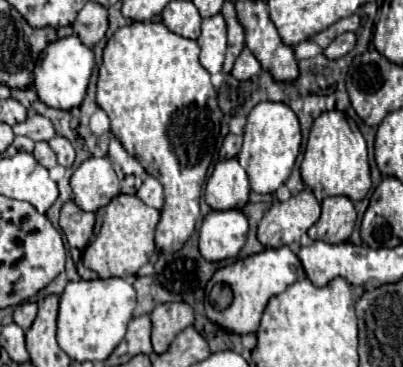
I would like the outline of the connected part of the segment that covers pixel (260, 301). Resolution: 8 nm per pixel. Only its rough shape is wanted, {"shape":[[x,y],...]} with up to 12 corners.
{"shape":[[288,247],[238,259],[208,281],[234,291],[206,317],[236,335],[256,333],[272,295],[300,279]]}

